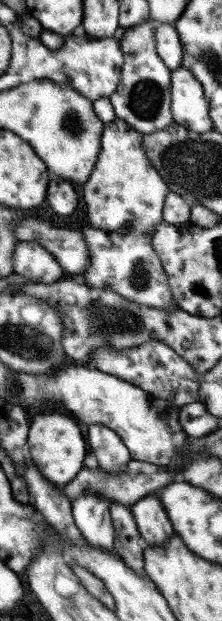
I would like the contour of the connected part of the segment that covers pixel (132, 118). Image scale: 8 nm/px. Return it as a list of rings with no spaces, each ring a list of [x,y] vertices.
[[[148,20],[125,30],[119,40],[123,57],[120,81],[107,97],[115,117],[141,134],[154,133],[174,122],[169,108],[171,71],[160,61],[154,42],[152,23]]]

